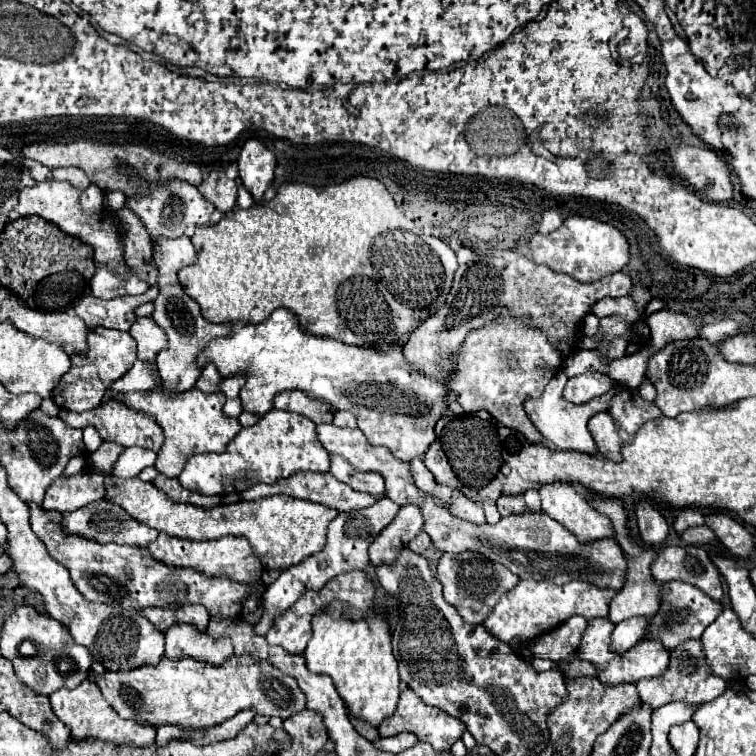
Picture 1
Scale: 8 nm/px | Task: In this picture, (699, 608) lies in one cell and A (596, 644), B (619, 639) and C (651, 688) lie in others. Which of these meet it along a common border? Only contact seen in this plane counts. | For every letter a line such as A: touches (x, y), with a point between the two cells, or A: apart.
A: touches (659, 640)
B: touches (646, 626)
C: touches (683, 641)

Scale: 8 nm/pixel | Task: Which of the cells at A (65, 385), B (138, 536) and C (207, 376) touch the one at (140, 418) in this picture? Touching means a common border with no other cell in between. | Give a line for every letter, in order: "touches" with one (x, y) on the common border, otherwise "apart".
A: touches (80, 411)
B: apart
C: apart

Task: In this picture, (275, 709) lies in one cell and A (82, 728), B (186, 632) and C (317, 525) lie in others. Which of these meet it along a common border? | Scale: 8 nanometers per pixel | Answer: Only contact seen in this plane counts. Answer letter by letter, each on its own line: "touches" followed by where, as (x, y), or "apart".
A: touches (116, 711)
B: touches (198, 659)
C: apart

